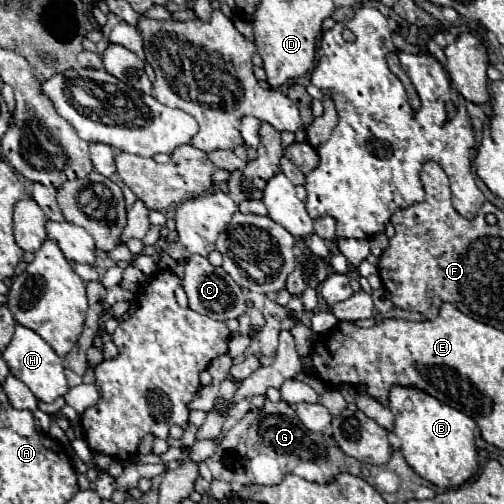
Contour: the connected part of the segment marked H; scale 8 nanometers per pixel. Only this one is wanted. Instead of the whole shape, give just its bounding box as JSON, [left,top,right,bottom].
[1,326,69,402]

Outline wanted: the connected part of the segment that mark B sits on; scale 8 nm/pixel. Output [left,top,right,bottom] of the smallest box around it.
[389,386,477,488]

